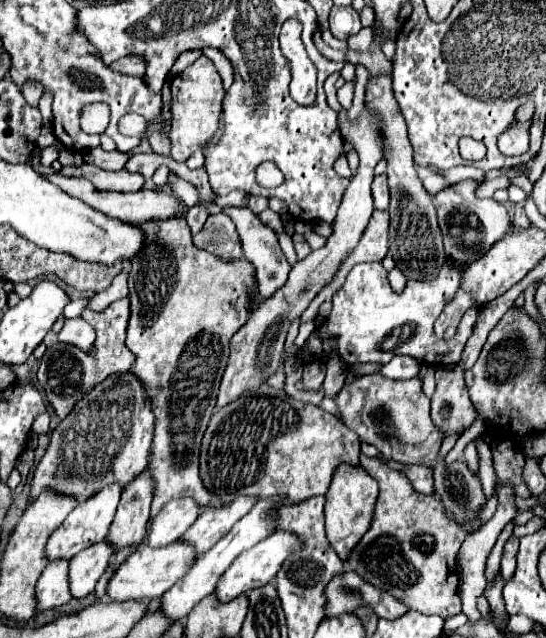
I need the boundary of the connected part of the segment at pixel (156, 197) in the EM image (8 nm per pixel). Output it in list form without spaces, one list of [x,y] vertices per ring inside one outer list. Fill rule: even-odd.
[[[49,173],[45,177],[51,183],[55,183],[57,187],[61,187],[65,193],[79,197],[81,201],[85,201],[93,209],[97,209],[97,211],[113,217],[113,219],[127,221],[127,223],[143,223],[143,221],[161,221],[161,219],[169,219],[169,217],[181,217],[187,209],[179,199],[175,199],[173,195],[169,195],[167,191],[161,191],[161,189],[145,189],[143,187],[141,191],[135,191],[135,193],[115,193],[115,191],[99,191],[87,179],[63,177],[59,173]]]

